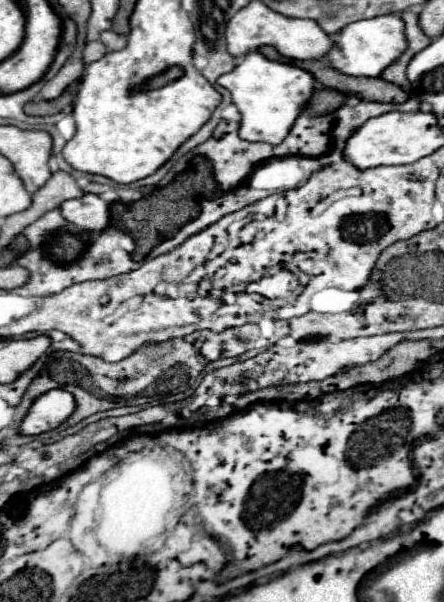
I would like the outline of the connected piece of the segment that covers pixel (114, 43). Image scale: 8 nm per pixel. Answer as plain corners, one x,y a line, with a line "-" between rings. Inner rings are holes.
113,30
103,32
99,40
101,40
109,50
121,50
123,46
127,46
127,36
125,36
125,34
115,34

